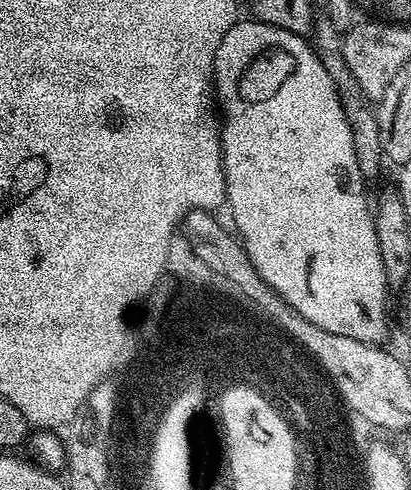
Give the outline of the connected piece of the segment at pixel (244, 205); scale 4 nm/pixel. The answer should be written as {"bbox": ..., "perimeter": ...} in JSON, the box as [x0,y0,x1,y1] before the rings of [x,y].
{"bbox":[214,19,388,345],"perimeter":[[[257,19],[249,20],[239,20],[228,31],[228,35],[220,39],[220,47],[216,47],[214,60],[216,101],[224,118],[221,122],[224,129],[223,167],[230,177],[230,197],[226,205],[234,214],[233,228],[258,272],[258,281],[266,284],[272,292],[279,293],[283,303],[288,308],[295,309],[308,324],[314,325],[315,330],[332,331],[332,335],[348,335],[348,339],[360,339],[360,343],[369,345],[385,342],[388,286],[384,275],[384,263],[380,259],[380,243],[376,243],[372,201],[366,198],[367,182],[362,176],[360,165],[356,163],[356,147],[352,147],[352,127],[344,115],[338,89],[332,83],[332,75],[324,71],[324,63],[320,63],[320,59],[314,53],[313,44],[306,37],[296,35],[292,31],[284,31],[275,25],[266,25]]]}

